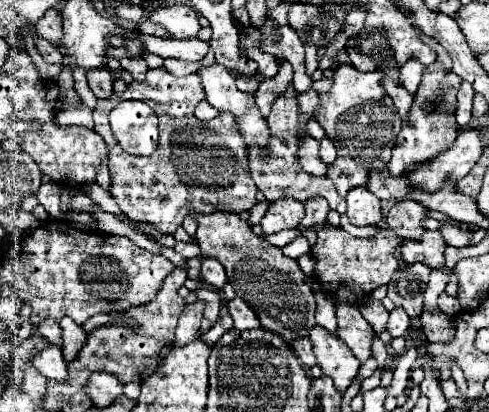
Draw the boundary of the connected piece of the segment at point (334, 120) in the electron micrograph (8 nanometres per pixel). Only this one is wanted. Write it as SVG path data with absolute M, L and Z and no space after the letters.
M338 64L332 76L332 88L318 94L320 104L312 116L320 122L338 150L338 158L332 164L334 168L328 170L328 178L332 178L340 194L348 194L352 188L364 186L366 170L382 168L382 164L390 162L396 134L402 128L402 118L398 116L394 102L378 84L380 78L380 72L360 72L354 66Z

